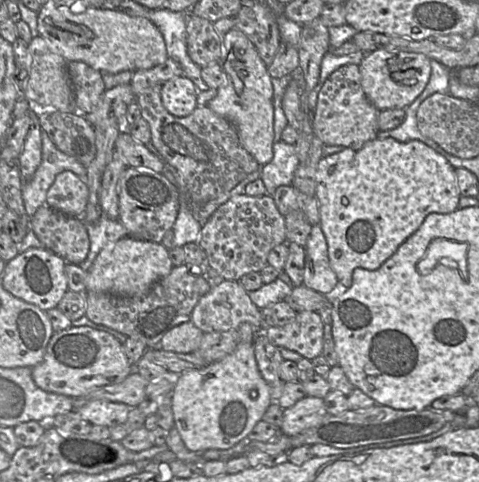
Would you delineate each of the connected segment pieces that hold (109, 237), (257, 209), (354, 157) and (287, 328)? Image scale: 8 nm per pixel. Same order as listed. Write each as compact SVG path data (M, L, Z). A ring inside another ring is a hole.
M104 214L97 223L84 222L84 224L89 236L90 248L87 258L79 266L81 269L88 271L99 252L107 244L128 236L128 233L119 219L112 220Z
M239 194L231 197L217 208L201 229L199 246L205 251L209 266L226 280L239 280L250 272L260 272L268 265L269 252L277 245L286 243L285 219L270 195L248 196Z
M376 138L358 146L344 147L340 152L322 157L318 163L315 173L316 198L319 203L320 226L325 235L330 265L335 271L338 280L346 287L350 288L353 283L353 271L361 267L368 270L377 270L389 259L399 248L399 246L415 233L426 216L430 213L448 214L459 208L461 197L456 180L455 167L440 153L419 140L400 142L394 138Z
M316 311L297 312L295 318L281 327L256 329L256 337L266 336L278 347L295 351L307 359L314 359L323 352L323 322Z

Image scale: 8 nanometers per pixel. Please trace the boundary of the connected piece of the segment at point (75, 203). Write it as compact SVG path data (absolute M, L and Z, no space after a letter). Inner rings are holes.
M74 172L59 173L47 191L46 204L68 216L81 217L85 212L89 190Z

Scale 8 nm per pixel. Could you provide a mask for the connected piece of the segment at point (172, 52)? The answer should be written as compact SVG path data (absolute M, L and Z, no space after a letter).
M166 8L149 9L147 18L160 30L169 58L180 63L185 77L192 80L200 91L197 106L207 105L217 95L217 89L209 88L201 77L201 67L195 64L187 52L186 12Z

